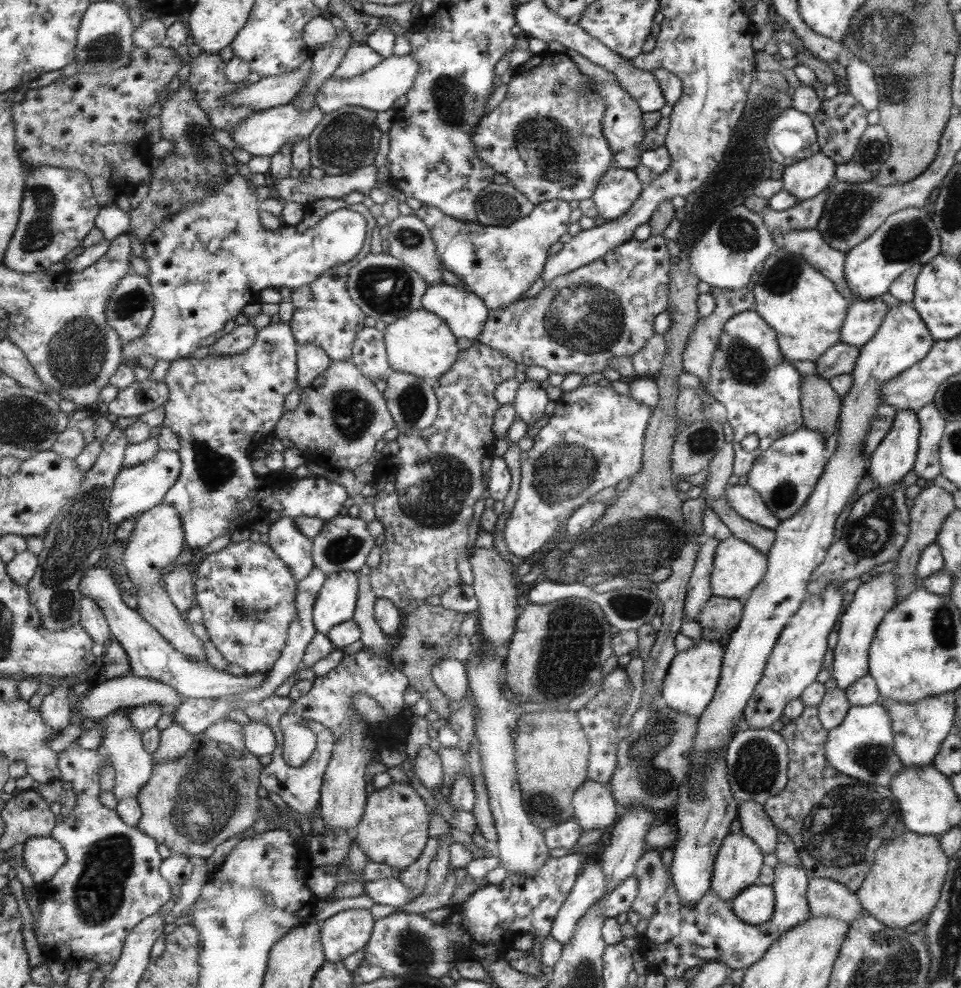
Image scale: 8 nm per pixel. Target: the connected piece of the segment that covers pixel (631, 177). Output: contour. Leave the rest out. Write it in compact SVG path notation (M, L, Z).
M609 166L593 194L601 218L607 222L623 216L643 192L643 187L643 183L636 177L636 171Z

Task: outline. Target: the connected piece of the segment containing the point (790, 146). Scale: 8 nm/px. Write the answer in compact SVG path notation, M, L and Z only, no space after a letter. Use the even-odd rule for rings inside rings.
M790 106L779 114L765 135L769 156L783 167L795 164L820 152L813 118Z

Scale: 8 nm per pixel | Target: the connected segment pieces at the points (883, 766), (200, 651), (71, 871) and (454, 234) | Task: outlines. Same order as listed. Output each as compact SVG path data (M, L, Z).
M879 698L867 706L851 704L844 721L835 729L828 730L824 752L828 762L841 774L888 787L891 779L902 769L903 763L895 752L892 719Z
M161 504L148 513L135 519L136 525L128 539L127 551L123 562L134 585L138 586L138 612L145 621L151 623L179 652L189 660L195 662L208 661L205 641L195 634L177 606L171 602L171 597L166 589L159 585L161 570L169 566L173 560L181 556L181 552L188 549L186 545L184 522L181 520L179 510L173 504Z
M76 742L71 745L68 750L61 752L60 762L58 763L59 768L62 770L61 780L69 781L73 784L72 789L77 794L77 805L75 805L73 811L63 818L62 822L56 823L55 828L52 830L52 837L57 839L57 842L60 842L65 849L67 855L67 862L59 868L55 873L55 876L48 882L44 883L39 890L39 896L42 899L42 902L39 905L40 915L36 919L36 927L34 931L36 932L37 938L43 947L43 951L46 953L46 959L55 960L55 961L65 961L75 963L77 961L94 961L100 965L109 965L110 963L116 964L121 956L124 954L125 944L127 937L135 930L136 926L139 926L145 918L153 916L160 912L163 908L166 908L171 901L173 900L173 893L175 888L173 888L167 878L160 873L160 868L162 862L164 861L163 856L159 854L157 846L159 843L156 838L151 838L148 834L145 834L145 831L141 830L139 826L133 827L128 826L121 820L121 816L117 814L115 809L109 809L103 806L99 802L99 794L102 790L102 766L104 766L105 758L103 758L103 751L98 748L97 750L88 750L79 747Z
M555 199L535 205L533 212L511 226L487 226L461 222L436 206L415 204L415 214L424 219L437 243L444 268L456 275L491 309L504 309L518 300L541 279L551 246L559 242L571 226L571 204Z

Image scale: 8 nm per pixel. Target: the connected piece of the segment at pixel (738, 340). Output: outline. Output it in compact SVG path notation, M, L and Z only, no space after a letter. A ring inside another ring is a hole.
M755 310L739 312L724 322L723 330L718 338L718 347L712 354L707 388L711 398L725 407L726 421L733 433L731 442L734 454L732 462L733 476L747 475L749 470L752 470L756 458L764 450L767 450L773 442L786 434L799 430L803 426L803 414L800 410L800 386L802 381L803 378L799 375L797 369L793 364L786 361L780 353L779 343L776 341L776 331ZM747 434L755 434L758 444L757 448L749 453L739 445L739 442Z

